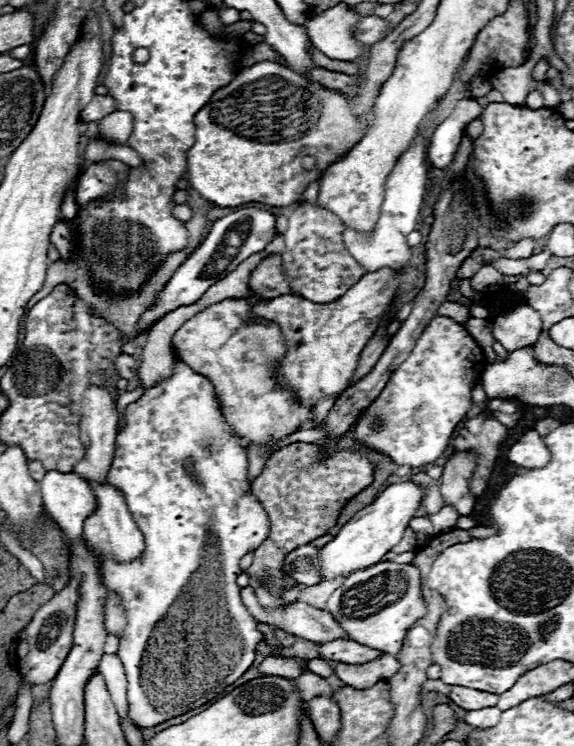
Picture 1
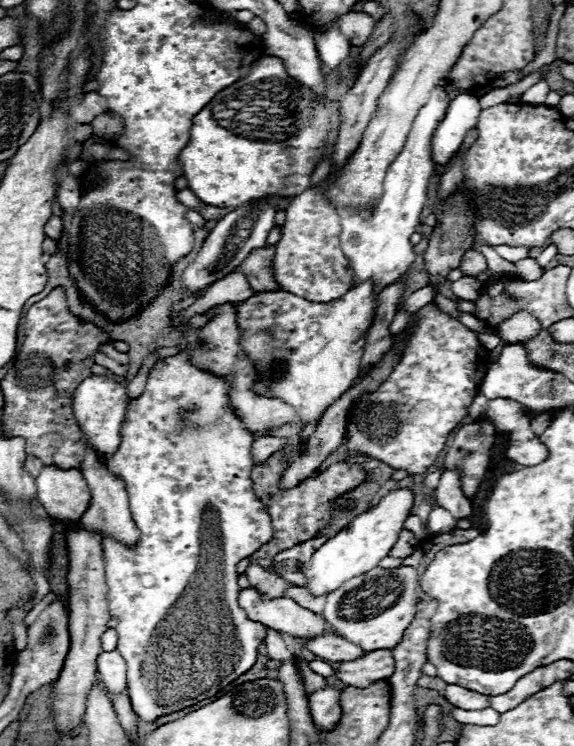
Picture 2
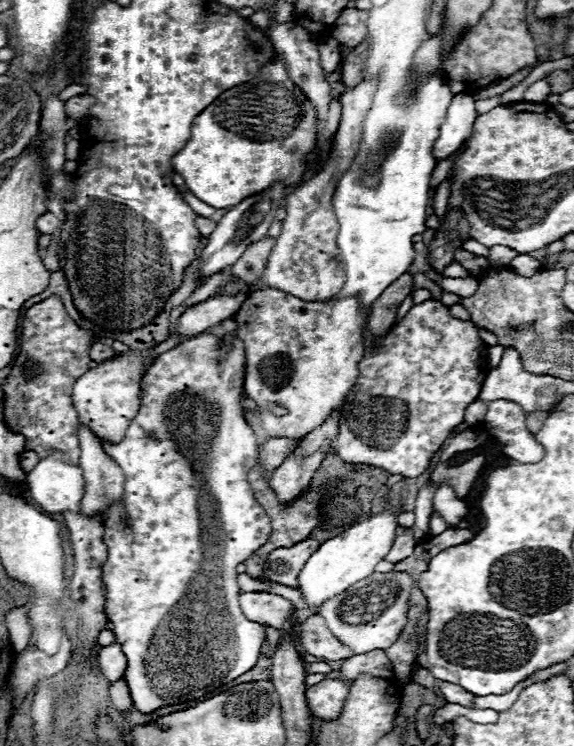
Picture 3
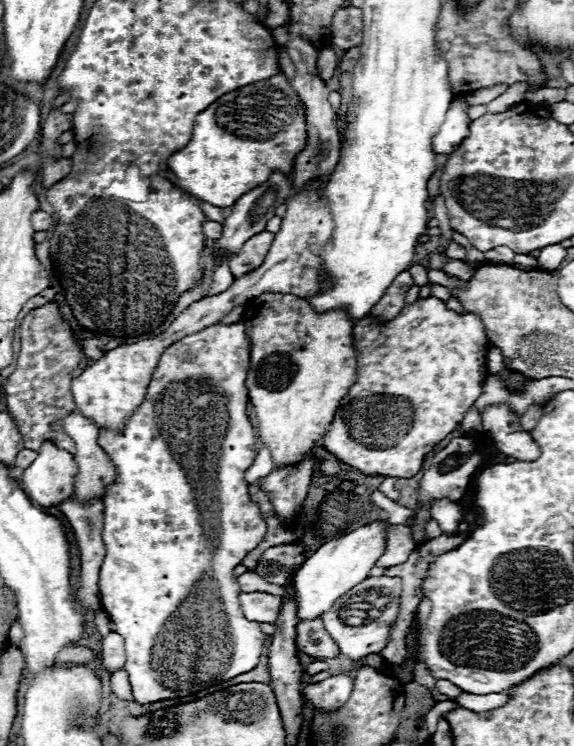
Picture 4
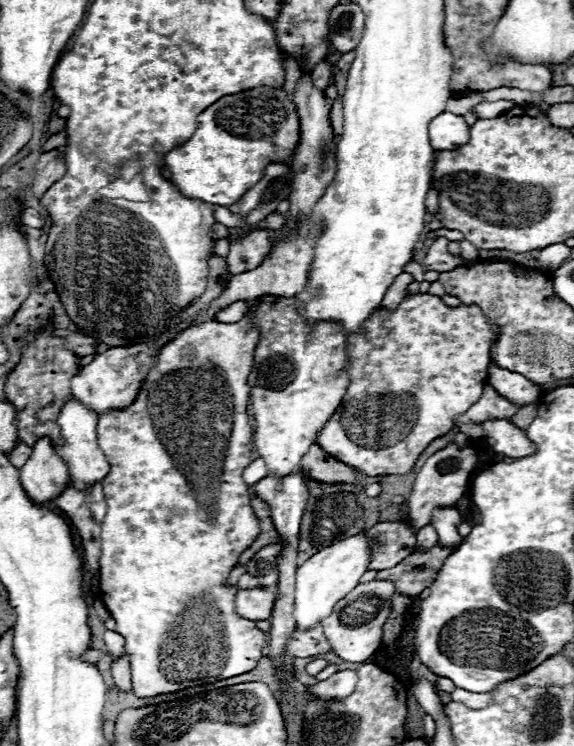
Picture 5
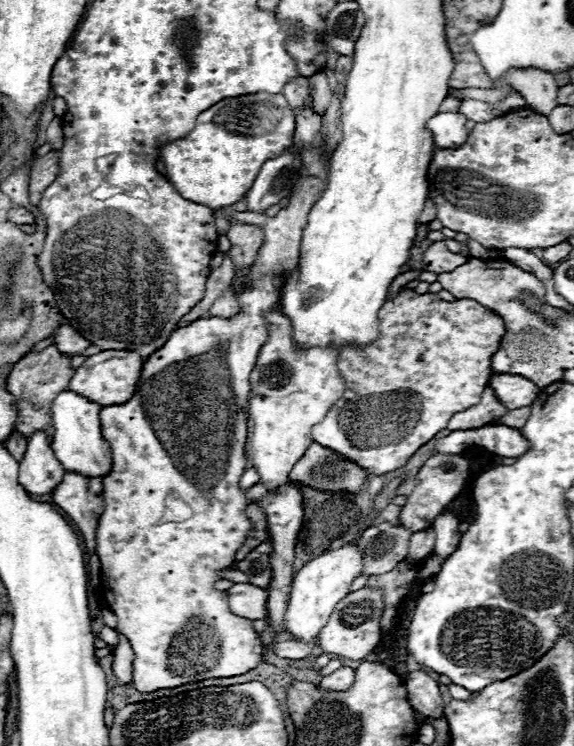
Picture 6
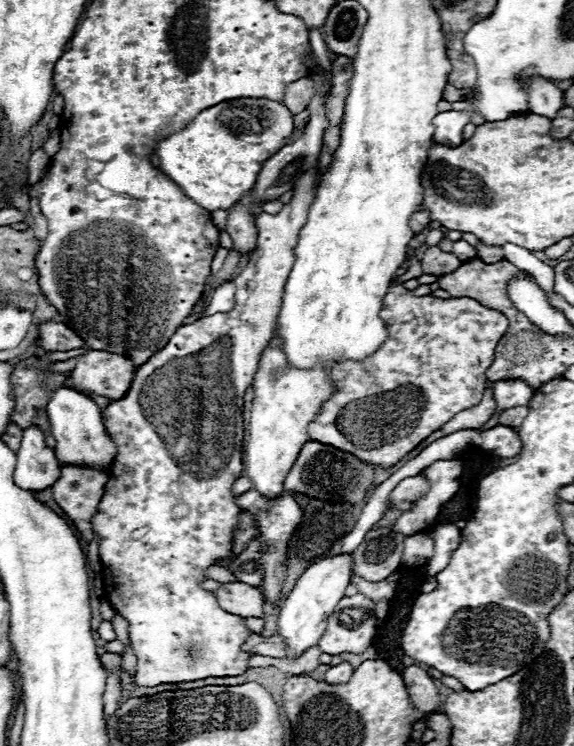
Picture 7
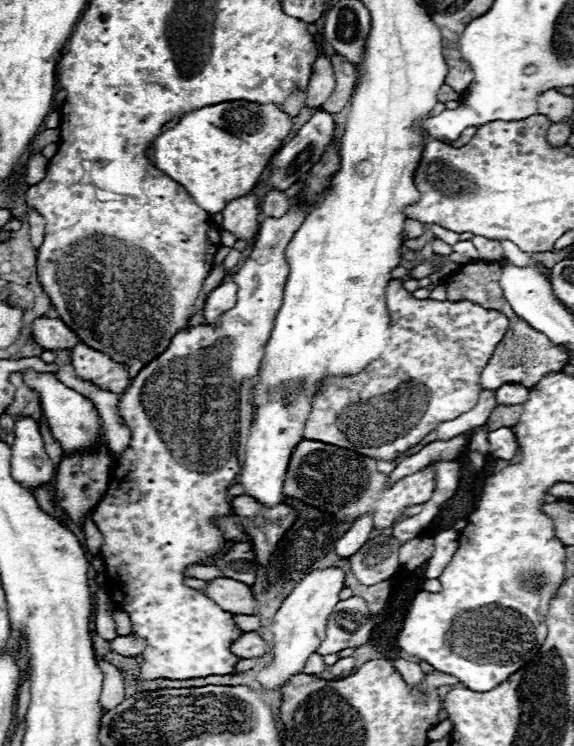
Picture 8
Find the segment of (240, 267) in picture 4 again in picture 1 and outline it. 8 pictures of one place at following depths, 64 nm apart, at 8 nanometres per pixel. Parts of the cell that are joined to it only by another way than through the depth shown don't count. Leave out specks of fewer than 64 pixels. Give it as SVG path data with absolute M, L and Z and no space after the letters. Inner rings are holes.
M268 254L252 272L250 272L250 288L264 298L274 298L282 294L292 294L280 266L278 254Z

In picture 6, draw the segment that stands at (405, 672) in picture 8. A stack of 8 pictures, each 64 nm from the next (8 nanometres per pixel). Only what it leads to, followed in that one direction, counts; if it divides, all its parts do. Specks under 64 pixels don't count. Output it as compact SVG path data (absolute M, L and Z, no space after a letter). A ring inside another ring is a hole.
M414 670L414 672L408 672L404 684L408 690L408 700L414 710L432 718L442 716L444 700L440 694L440 684L436 680L432 680L422 670Z

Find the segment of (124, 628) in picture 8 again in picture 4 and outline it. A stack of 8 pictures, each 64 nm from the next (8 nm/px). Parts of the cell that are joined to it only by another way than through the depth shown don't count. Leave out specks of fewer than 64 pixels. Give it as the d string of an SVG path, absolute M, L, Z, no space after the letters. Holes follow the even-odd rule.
M124 668L116 670L110 676L110 688L112 692L122 698L122 700L132 700L132 690L130 690L130 680L128 680L128 672Z

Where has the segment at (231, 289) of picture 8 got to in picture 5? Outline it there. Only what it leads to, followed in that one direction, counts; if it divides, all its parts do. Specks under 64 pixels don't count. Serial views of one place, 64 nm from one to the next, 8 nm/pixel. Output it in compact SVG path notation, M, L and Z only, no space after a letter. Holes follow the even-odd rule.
M242 300L232 302L230 306L226 306L224 310L216 312L216 318L220 322L238 322L238 318L242 318L246 314L246 304Z

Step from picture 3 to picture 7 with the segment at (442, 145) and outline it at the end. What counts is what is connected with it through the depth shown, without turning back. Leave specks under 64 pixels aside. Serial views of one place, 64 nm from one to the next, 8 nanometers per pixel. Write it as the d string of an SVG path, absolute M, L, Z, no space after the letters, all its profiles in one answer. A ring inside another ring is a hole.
M442 112L436 114L432 120L434 124L434 142L446 144L446 146L458 146L462 144L462 130L466 124L470 124L470 112Z

